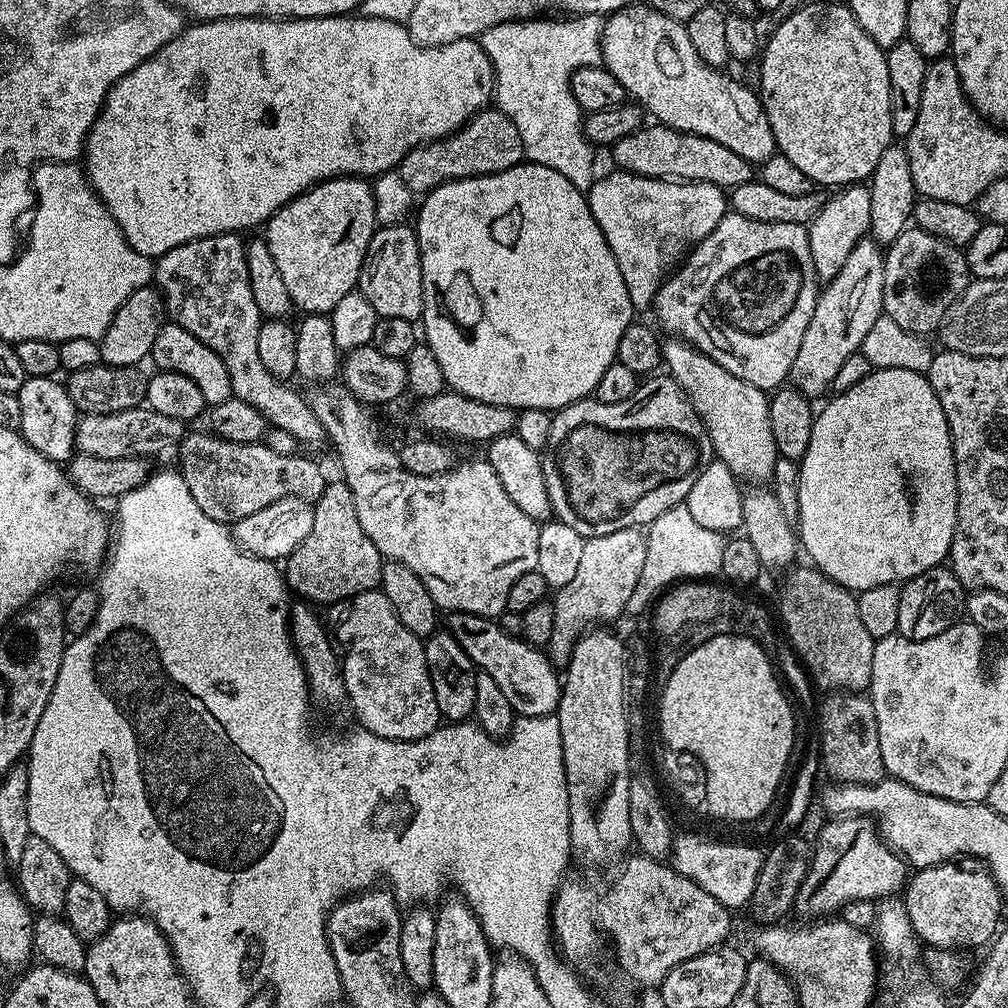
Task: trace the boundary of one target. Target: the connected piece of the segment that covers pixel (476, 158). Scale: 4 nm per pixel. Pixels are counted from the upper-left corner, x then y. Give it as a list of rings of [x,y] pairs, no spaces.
[[[489,106],[483,112],[476,113],[457,132],[443,136],[440,140],[432,140],[428,144],[419,144],[417,148],[410,150],[406,158],[402,158],[398,171],[402,182],[410,186],[413,194],[427,194],[451,180],[501,172],[513,168],[524,159],[524,147],[518,134],[518,126],[510,122],[505,112]]]

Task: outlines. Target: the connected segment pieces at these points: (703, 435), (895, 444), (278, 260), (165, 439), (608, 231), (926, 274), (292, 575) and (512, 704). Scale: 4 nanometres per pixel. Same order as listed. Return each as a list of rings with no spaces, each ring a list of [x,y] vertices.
[[[652,374],[645,380],[648,380],[645,384],[644,381],[637,383],[634,394],[630,394],[630,398],[626,398],[626,402],[603,404],[594,398],[579,400],[577,404],[559,409],[552,417],[548,446],[542,452],[542,467],[548,471],[550,490],[554,494],[557,513],[567,523],[573,524],[575,528],[580,529],[585,534],[613,532],[623,528],[632,530],[637,527],[635,524],[647,525],[648,521],[654,519],[658,514],[662,514],[662,510],[670,510],[670,506],[681,503],[687,497],[690,486],[694,486],[694,478],[698,478],[698,470],[702,470],[702,466],[712,463],[714,459],[708,432],[705,430],[703,422],[698,418],[694,406],[688,401],[688,396],[682,390],[682,386],[678,386],[676,379],[667,374]]]
[[[878,368],[872,371],[858,386],[850,386],[850,390],[837,392],[833,400],[824,409],[815,413],[810,434],[810,446],[804,459],[799,461],[804,471],[804,530],[806,541],[812,547],[814,555],[820,559],[819,567],[829,572],[842,583],[859,590],[891,580],[902,582],[910,574],[918,574],[918,570],[926,570],[926,566],[939,564],[948,555],[952,547],[952,539],[958,526],[958,510],[956,497],[960,495],[960,473],[956,470],[952,453],[952,435],[946,422],[946,414],[942,410],[942,402],[938,402],[938,394],[930,386],[927,375],[914,370],[886,370]]]
[[[336,176],[333,180],[322,180],[319,184],[313,184],[308,191],[304,192],[301,196],[295,196],[290,203],[278,209],[266,222],[262,236],[263,239],[268,241],[270,254],[274,254],[274,262],[278,265],[278,270],[282,273],[282,279],[286,282],[286,290],[290,290],[290,298],[293,305],[299,311],[301,308],[301,313],[304,314],[328,314],[331,313],[334,306],[338,306],[340,299],[346,298],[346,294],[350,294],[361,283],[362,277],[360,271],[364,265],[366,250],[370,246],[370,238],[376,233],[377,227],[376,203],[374,202],[371,183],[359,176]]]
[[[147,406],[117,412],[90,412],[76,422],[76,448],[98,458],[156,458],[159,452],[168,452],[171,448],[173,451],[185,435],[185,421],[158,414],[158,410]]]
[[[612,170],[609,176],[603,176],[601,175],[586,192],[594,222],[598,222],[618,262],[618,270],[622,270],[622,282],[626,282],[633,309],[651,309],[656,292],[664,281],[684,263],[688,253],[702,242],[702,238],[706,238],[706,234],[710,234],[710,230],[714,230],[714,226],[722,222],[730,208],[729,197],[725,189],[710,182],[659,180],[653,176],[639,176],[623,170]]]
[[[910,226],[886,248],[883,315],[894,318],[902,330],[917,334],[935,333],[969,283],[968,263],[957,245]]]
[[[342,478],[333,479],[326,494],[322,494],[314,507],[310,534],[286,559],[293,596],[301,603],[308,602],[319,610],[325,610],[334,602],[351,600],[358,590],[384,587],[389,559],[378,542],[362,530],[362,522],[354,506],[354,494],[350,494],[347,482]]]
[[[454,610],[450,614],[446,618],[447,633],[470,655],[477,667],[486,669],[497,680],[512,712],[554,714],[559,709],[562,684],[556,669],[550,666],[539,647],[508,634],[487,615],[467,610]]]

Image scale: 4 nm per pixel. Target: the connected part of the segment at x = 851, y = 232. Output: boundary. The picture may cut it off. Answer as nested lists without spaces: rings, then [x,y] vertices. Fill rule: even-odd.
[[[863,183],[844,186],[837,196],[829,195],[824,201],[824,209],[817,214],[812,223],[807,225],[810,238],[810,254],[814,258],[816,279],[821,282],[832,280],[842,270],[846,258],[850,258],[850,250],[858,246],[860,240],[869,235],[870,226],[870,194]]]

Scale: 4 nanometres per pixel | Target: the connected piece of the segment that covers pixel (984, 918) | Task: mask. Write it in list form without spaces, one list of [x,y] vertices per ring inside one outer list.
[[[952,860],[948,864],[929,864],[921,867],[913,875],[908,884],[908,891],[902,899],[913,930],[924,942],[980,942],[992,927],[991,932],[997,927],[997,890],[983,868],[967,860]]]

